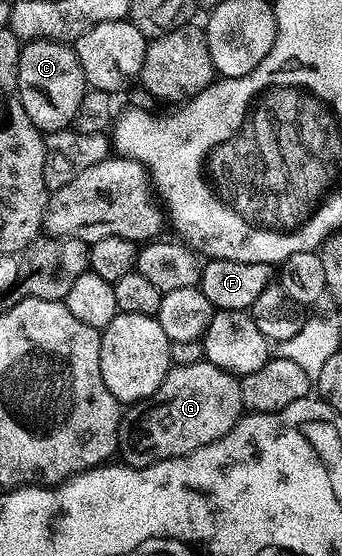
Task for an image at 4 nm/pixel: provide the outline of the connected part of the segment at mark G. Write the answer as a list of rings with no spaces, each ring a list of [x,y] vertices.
[[[208,362],[171,366],[152,397],[127,406],[118,430],[117,454],[128,467],[147,467],[180,457],[224,437],[242,418],[240,382]]]

